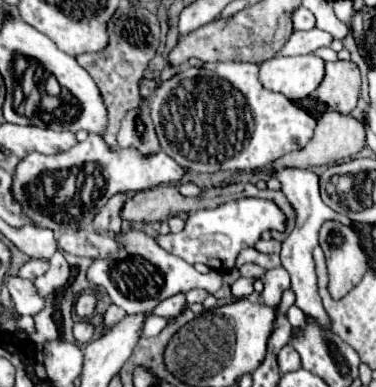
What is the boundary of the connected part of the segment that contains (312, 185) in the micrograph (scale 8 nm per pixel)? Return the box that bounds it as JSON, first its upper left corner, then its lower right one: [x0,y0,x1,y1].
[275,169,353,327]

